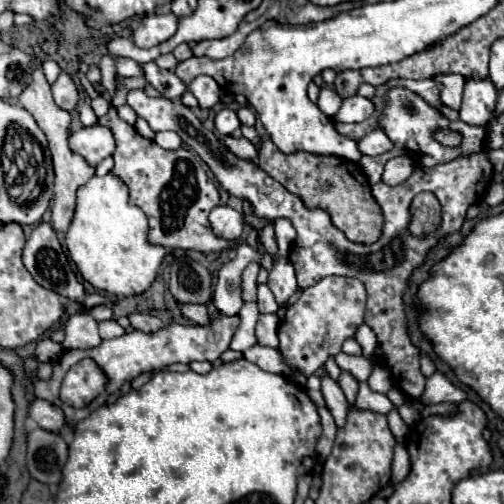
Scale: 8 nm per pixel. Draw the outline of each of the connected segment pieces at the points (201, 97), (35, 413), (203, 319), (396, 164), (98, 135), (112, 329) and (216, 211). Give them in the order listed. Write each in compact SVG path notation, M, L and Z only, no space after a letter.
M206 75L196 77L190 83L188 91L194 93L194 97L198 99L200 109L212 109L220 101L220 87L218 87L218 83L212 77L206 77Z
M34 397L28 405L28 417L34 419L42 429L58 433L64 425L64 413L56 405L50 405L50 401Z
M180 305L180 311L184 317L188 317L190 321L194 321L198 325L208 325L208 321L210 321L208 309L204 305Z
M394 157L386 163L382 181L386 185L400 185L414 171L414 161L410 157Z
M102 125L82 127L80 131L74 131L70 135L70 149L82 155L88 165L96 167L102 159L114 153L114 137L110 129Z
M114 319L100 323L100 337L102 339L114 339L114 337L120 337L120 335L124 335L124 329Z
M226 205L214 207L210 211L208 219L210 219L212 231L216 237L232 241L232 239L238 239L242 235L242 229L244 229L242 215L238 211L234 211L232 207L226 207Z

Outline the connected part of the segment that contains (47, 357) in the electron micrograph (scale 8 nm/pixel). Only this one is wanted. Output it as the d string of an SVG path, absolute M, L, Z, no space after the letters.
M45 338L37 344L34 358L37 362L49 362L58 360L63 353L63 346L52 341L50 338Z

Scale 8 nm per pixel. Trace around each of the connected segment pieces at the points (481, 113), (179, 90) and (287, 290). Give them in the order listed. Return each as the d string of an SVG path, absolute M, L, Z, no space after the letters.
M466 79L464 99L460 107L460 119L470 125L484 125L492 117L498 99L498 89L486 79Z
M154 61L144 63L144 65L140 65L140 67L142 67L142 73L144 73L144 79L146 79L156 91L160 91L162 97L166 97L166 99L178 99L178 97L186 91L186 85L184 85L172 71L158 69L158 65L156 65Z
M278 259L274 261L274 269L268 275L268 287L272 289L276 303L278 303L278 317L284 319L286 317L286 303L290 299L290 295L294 295L294 291L298 289L296 283L296 275L294 275L294 267L290 265L288 259Z

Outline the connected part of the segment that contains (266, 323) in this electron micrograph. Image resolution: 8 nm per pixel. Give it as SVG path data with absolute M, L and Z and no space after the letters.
M260 315L256 323L258 345L278 349L278 325L280 325L280 319L276 315Z

